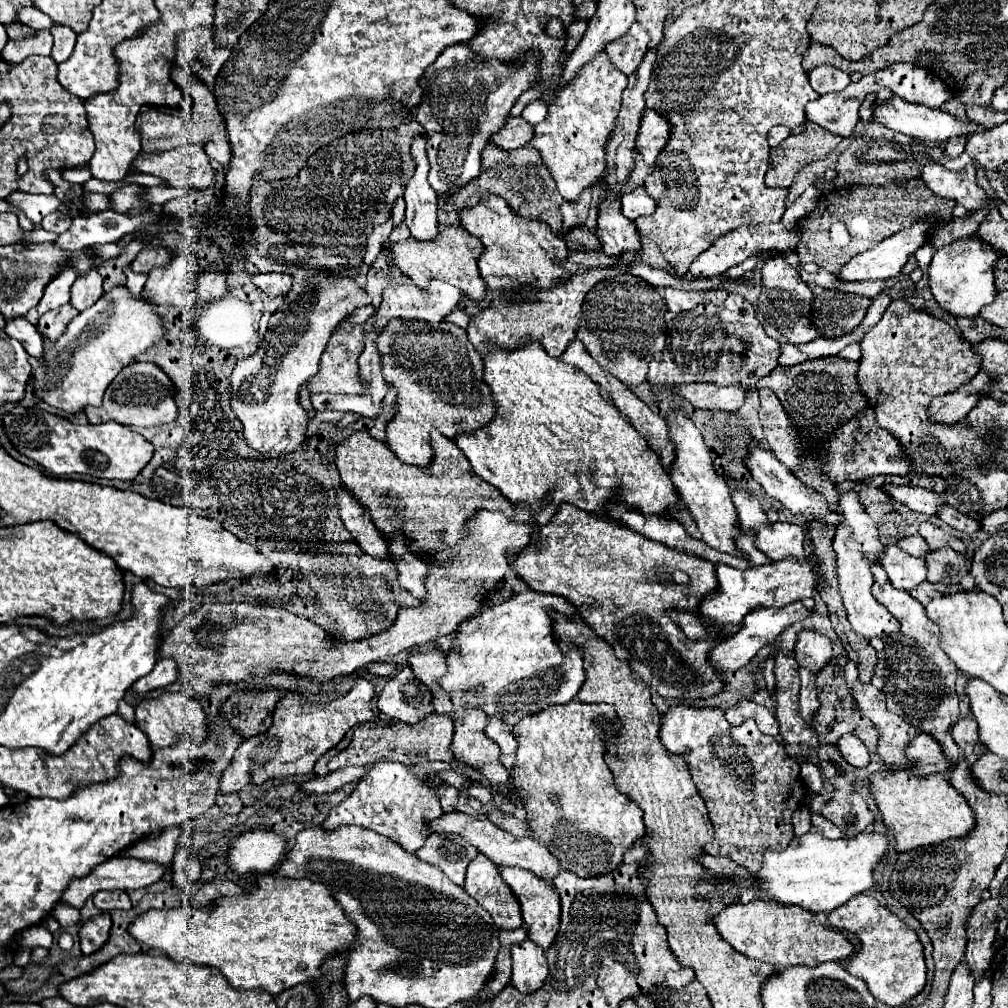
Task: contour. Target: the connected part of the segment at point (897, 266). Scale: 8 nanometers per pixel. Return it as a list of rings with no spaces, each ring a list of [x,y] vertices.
[[[928,215],[924,219],[920,219],[916,225],[902,229],[900,233],[894,233],[894,237],[884,239],[882,243],[878,243],[874,249],[868,249],[860,255],[856,255],[854,259],[850,259],[844,269],[838,273],[842,279],[846,281],[866,281],[866,279],[888,279],[888,277],[896,277],[900,275],[902,267],[906,265],[906,261],[916,253],[916,249],[920,249],[922,245],[926,245],[928,241],[928,233],[932,229],[932,225],[936,223],[938,215]]]

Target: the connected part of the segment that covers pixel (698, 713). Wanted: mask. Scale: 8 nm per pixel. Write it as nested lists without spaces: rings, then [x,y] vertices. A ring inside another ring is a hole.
[[[672,707],[664,715],[660,727],[660,743],[674,755],[682,755],[690,767],[692,781],[706,803],[708,817],[714,827],[714,841],[704,845],[704,853],[728,857],[748,871],[760,869],[764,849],[786,849],[794,837],[792,813],[804,805],[806,787],[800,779],[800,765],[792,759],[776,737],[760,733],[756,723],[744,723],[730,727],[720,709],[694,709],[694,707]]]

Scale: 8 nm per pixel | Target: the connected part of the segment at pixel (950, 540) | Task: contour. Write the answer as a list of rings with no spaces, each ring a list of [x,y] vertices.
[[[930,521],[920,523],[920,535],[926,539],[926,543],[930,545],[932,551],[942,549],[942,547],[946,547],[946,545],[952,547],[956,553],[964,553],[964,551],[966,551],[966,545],[964,545],[958,537],[948,535],[946,531],[942,531],[940,527],[936,527],[936,525],[930,523]]]

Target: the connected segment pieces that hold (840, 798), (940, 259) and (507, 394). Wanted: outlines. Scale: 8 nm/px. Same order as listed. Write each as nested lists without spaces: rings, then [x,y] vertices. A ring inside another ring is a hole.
[[[822,745],[820,751],[818,751],[818,759],[820,759],[820,767],[822,767],[822,773],[824,777],[834,785],[834,791],[832,793],[826,793],[826,795],[816,795],[810,799],[808,803],[808,809],[812,813],[820,813],[824,815],[828,821],[832,821],[846,837],[854,837],[856,833],[862,833],[862,831],[868,831],[874,823],[874,817],[872,813],[868,811],[868,805],[864,803],[864,799],[854,791],[854,767],[848,765],[844,761],[844,757],[840,755],[840,751],[836,749],[836,745]]]
[[[980,237],[958,239],[938,249],[928,269],[930,289],[938,305],[952,317],[976,317],[978,311],[984,305],[990,305],[998,293],[994,285],[996,261],[998,261],[998,253],[990,249]]]
[[[536,341],[518,351],[502,351],[492,347],[484,359],[484,381],[492,389],[496,401],[496,417],[490,425],[476,433],[462,433],[456,445],[468,457],[474,473],[500,489],[514,505],[528,507],[538,525],[546,525],[560,503],[570,503],[592,515],[616,521],[608,515],[608,503],[624,503],[642,515],[672,515],[680,511],[680,495],[670,479],[670,471],[662,467],[646,439],[630,425],[614,403],[602,395],[600,387],[580,369],[552,359]]]

